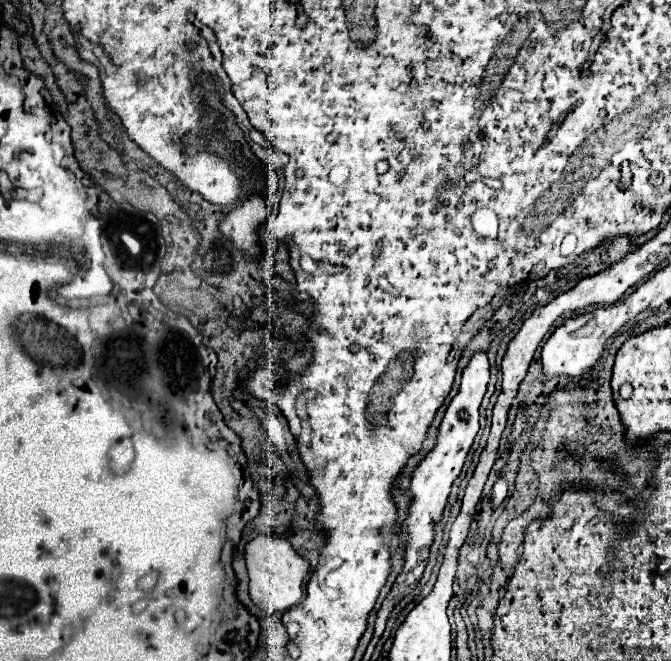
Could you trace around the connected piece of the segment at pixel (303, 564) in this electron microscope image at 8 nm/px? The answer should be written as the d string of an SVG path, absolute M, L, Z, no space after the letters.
M260 534L246 546L246 566L250 576L250 598L254 604L272 612L272 604L298 604L302 600L302 582L310 572L310 564L288 540Z

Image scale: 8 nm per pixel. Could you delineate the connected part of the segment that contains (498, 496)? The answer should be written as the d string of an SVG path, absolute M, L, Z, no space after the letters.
M498 478L496 484L492 486L492 498L490 498L492 508L498 508L506 500L506 496L508 496L508 482L504 478Z

